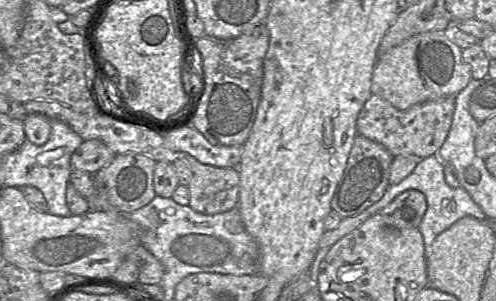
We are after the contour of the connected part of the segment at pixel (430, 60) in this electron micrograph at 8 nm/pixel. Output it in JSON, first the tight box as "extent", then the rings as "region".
{"extent":[371,31,471,110],"region":[[[432,31],[414,35],[380,55],[372,72],[371,91],[405,110],[428,100],[456,96],[471,79],[471,68],[463,61],[462,49],[452,41],[449,31]]]}

